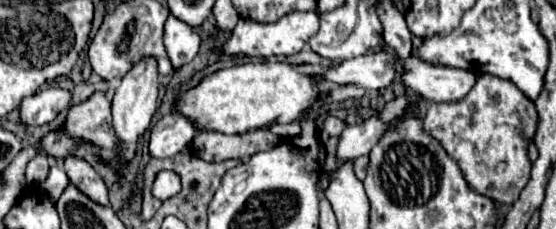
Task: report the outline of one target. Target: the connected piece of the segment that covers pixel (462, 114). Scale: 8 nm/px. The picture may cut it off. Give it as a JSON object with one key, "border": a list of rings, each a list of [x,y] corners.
{"border":[[[478,74],[474,88],[460,102],[430,104],[422,120],[422,130],[428,132],[432,138],[436,138],[446,150],[446,154],[458,162],[468,186],[478,194],[504,204],[514,204],[522,188],[528,184],[532,162],[528,160],[526,148],[534,140],[536,126],[538,126],[538,114],[534,102],[528,100],[514,82],[496,78],[494,74]]]}

